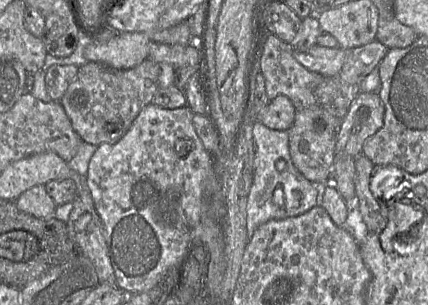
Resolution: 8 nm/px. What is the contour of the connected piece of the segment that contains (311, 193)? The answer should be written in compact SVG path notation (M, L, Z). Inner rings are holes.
M257 120L253 123L252 136L255 143L255 157L253 182L246 208L248 241L262 224L270 220L298 216L317 206L317 184L306 179L293 164L289 150L288 132L270 129ZM280 185L284 190L284 207L277 206L273 201L273 192Z

